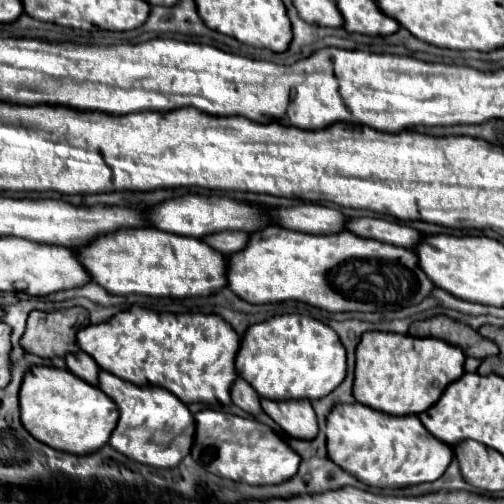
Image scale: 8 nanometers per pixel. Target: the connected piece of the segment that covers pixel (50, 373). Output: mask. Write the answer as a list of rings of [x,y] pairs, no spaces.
[[[34,366],[26,372],[22,390],[20,390],[20,418],[24,428],[44,444],[64,450],[70,454],[90,454],[104,446],[110,438],[110,432],[114,430],[114,424],[118,422],[118,408],[114,400],[110,400],[98,386],[92,386],[78,376],[74,376],[68,370],[50,368],[50,366]]]

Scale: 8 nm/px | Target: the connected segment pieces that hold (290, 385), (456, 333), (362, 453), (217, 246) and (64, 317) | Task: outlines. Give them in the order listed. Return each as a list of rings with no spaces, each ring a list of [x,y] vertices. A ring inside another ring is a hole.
[[[282,314],[246,330],[236,354],[236,372],[268,400],[318,400],[346,376],[346,352],[332,328],[312,316]]]
[[[434,316],[430,320],[416,322],[414,326],[416,326],[416,336],[440,338],[440,340],[452,344],[452,346],[458,346],[470,358],[484,360],[486,356],[496,356],[498,354],[498,346],[492,340],[482,338],[470,326],[466,326],[462,322],[456,322],[452,318]]]
[[[336,404],[326,418],[328,456],[370,486],[408,486],[438,480],[452,460],[452,448],[436,440],[416,416],[386,416],[364,404]],[[384,446],[388,452],[382,454]]]
[[[218,232],[218,234],[212,234],[212,236],[206,236],[204,238],[206,244],[210,244],[214,250],[226,254],[226,256],[232,256],[236,252],[240,252],[240,248],[246,246],[248,242],[248,234],[246,232]]]
[[[72,310],[30,312],[20,346],[26,354],[36,354],[42,358],[76,352],[76,314]]]

